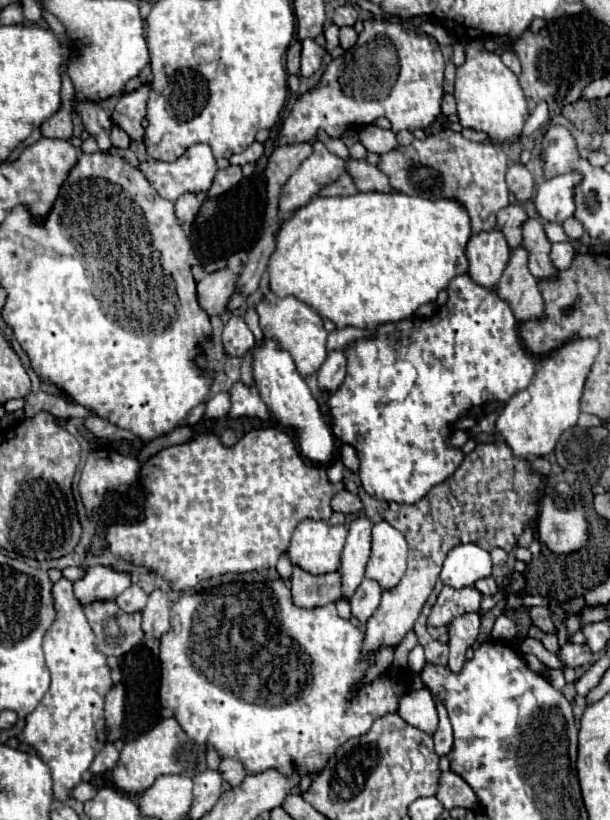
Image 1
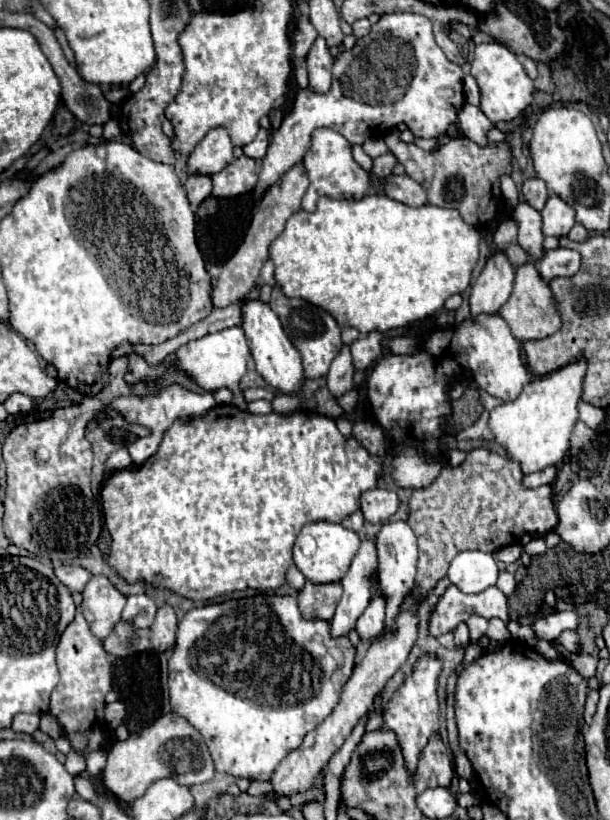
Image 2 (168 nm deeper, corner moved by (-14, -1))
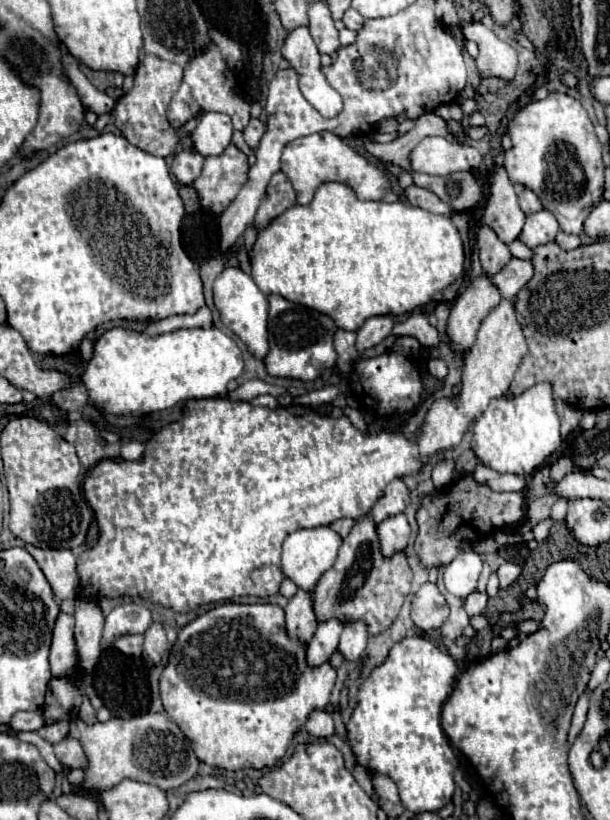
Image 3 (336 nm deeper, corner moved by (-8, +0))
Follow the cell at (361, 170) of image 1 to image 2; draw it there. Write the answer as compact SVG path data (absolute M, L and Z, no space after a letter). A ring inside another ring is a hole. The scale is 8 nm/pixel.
M389 175L385 179L385 191L387 191L387 197L411 207L427 205L427 191L423 191L423 187L407 175L401 175L401 177Z

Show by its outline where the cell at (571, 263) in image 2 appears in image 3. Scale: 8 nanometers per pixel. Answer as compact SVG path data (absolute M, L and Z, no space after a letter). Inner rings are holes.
M511 258L511 262L493 276L493 282L497 282L497 288L501 290L503 298L515 298L517 292L533 278L533 274L535 268L531 260Z

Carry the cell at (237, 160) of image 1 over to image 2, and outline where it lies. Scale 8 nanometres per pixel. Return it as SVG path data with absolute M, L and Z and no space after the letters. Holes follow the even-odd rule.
M259 129L257 137L249 145L245 145L243 151L251 159L263 159L265 153L267 153L267 147L269 147L269 131L267 129Z

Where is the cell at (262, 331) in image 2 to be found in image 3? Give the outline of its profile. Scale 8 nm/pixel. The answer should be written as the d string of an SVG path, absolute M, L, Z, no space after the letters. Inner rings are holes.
M225 268L217 276L217 280L213 284L213 292L215 292L215 306L221 312L221 322L245 342L247 350L255 358L263 360L269 354L269 334L267 334L269 302L267 302L267 296L257 288L253 278L247 276L241 268Z

